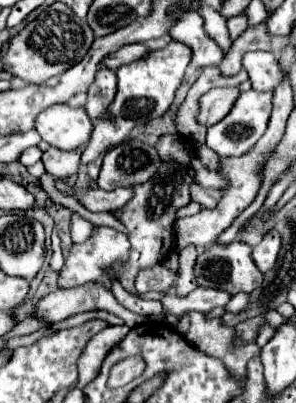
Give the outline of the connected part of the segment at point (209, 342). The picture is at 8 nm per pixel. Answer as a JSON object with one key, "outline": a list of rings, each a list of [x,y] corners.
{"outline":[[[188,313],[190,315],[190,331],[186,335],[188,343],[194,345],[198,351],[204,351],[210,357],[218,357],[226,363],[234,377],[246,383],[246,363],[252,357],[260,355],[260,347],[256,343],[238,343],[234,329],[224,327],[220,319],[204,319],[202,313]]]}

